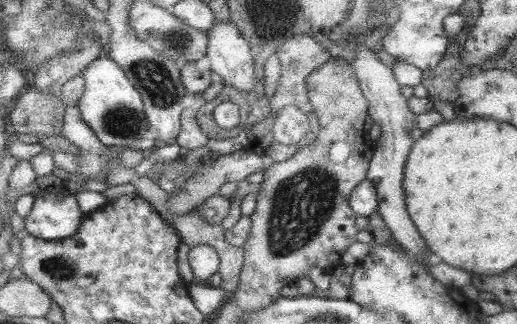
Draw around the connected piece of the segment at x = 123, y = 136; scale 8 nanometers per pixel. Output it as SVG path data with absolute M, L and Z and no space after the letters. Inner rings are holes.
M105 53L94 60L82 74L86 79L86 92L77 106L102 143L106 146L132 148L138 139L152 135L141 92L134 87L129 76L110 55Z

